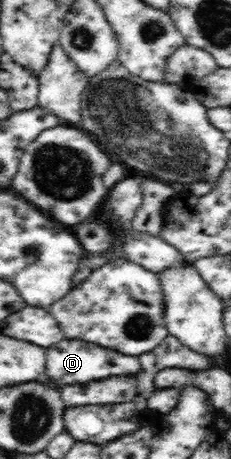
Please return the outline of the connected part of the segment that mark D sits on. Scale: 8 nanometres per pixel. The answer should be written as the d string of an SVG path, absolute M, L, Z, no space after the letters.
M62 340L46 350L46 374L58 384L86 384L94 382L96 378L110 378L110 376L138 376L140 362L136 356L124 356L121 352L112 352L108 348L100 348L96 344L84 344L80 340Z

